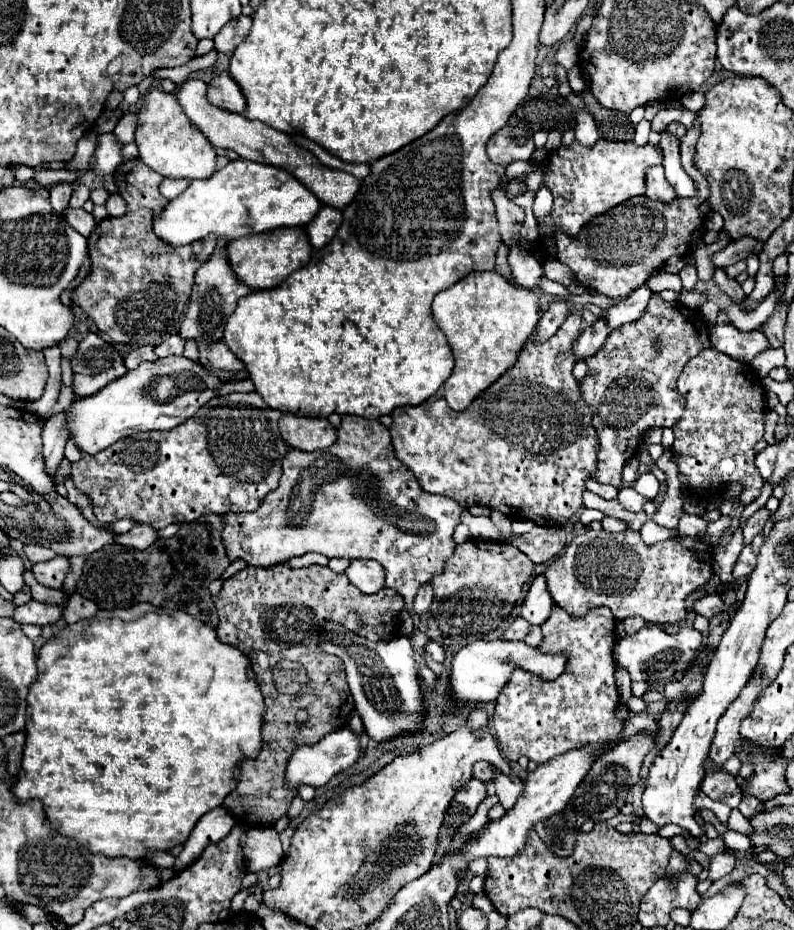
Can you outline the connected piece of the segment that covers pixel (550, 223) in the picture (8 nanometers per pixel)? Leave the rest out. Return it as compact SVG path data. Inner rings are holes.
M598 139L592 147L584 147L578 141L574 141L570 147L558 147L552 151L542 185L550 189L554 197L552 213L538 219L538 231L540 231L540 245L546 249L546 237L554 241L554 233L560 229L562 233L576 237L582 229L582 225L590 223L596 215L606 213L608 209L620 205L622 201L644 195L644 173L652 165L662 165L662 151L656 145L642 145L626 143L626 141L606 141Z

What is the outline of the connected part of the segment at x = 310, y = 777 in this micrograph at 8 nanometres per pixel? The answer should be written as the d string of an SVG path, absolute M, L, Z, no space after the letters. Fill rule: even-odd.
M350 727L338 729L338 731L330 733L330 735L326 735L316 745L300 745L300 747L296 747L294 753L288 759L284 783L286 783L288 789L294 789L294 791L298 791L300 785L322 787L322 785L326 785L330 781L330 777L334 777L336 773L348 769L358 757L360 757L358 737L350 731Z

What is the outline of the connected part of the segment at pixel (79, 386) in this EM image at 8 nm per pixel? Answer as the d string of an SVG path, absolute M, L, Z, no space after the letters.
M88 333L82 337L78 351L72 357L72 373L74 395L82 399L94 395L108 383L122 377L126 373L126 367L112 345L102 341L98 335Z

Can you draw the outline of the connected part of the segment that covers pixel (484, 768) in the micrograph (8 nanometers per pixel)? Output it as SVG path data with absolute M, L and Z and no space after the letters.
M478 761L474 765L474 777L480 779L480 781L484 781L484 783L492 781L494 779L494 773L498 773L498 769L494 765L490 765L488 761Z

